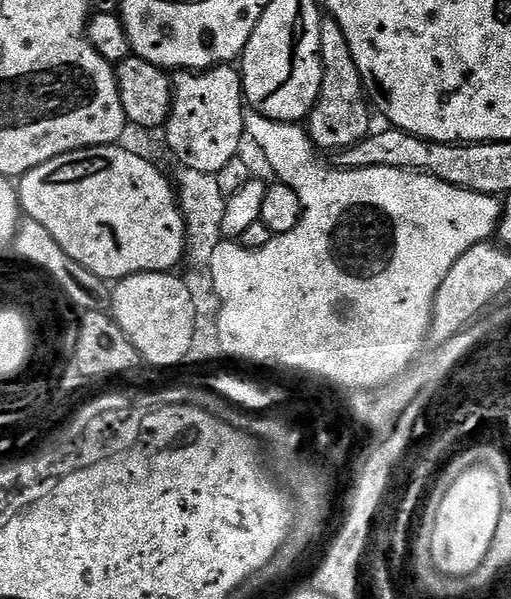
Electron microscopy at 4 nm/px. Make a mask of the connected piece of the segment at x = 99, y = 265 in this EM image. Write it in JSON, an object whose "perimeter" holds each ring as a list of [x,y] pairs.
{"perimeter":[[[118,144],[99,148],[81,148],[52,162],[44,162],[17,181],[18,202],[29,219],[40,222],[56,242],[80,266],[92,270],[101,280],[117,282],[141,272],[170,272],[186,255],[186,222],[179,207],[179,197],[171,181],[150,160]]]}

